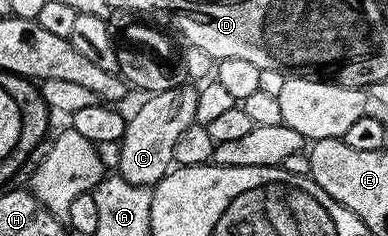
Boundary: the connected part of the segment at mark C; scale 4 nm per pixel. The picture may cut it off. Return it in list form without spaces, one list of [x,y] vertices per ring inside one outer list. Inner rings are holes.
[[[186,83],[180,87],[173,87],[169,91],[152,93],[147,101],[135,114],[130,114],[127,130],[123,140],[118,142],[120,161],[117,168],[118,176],[123,177],[134,185],[153,187],[173,168],[173,146],[177,139],[195,124],[197,111],[198,88],[194,84]]]

